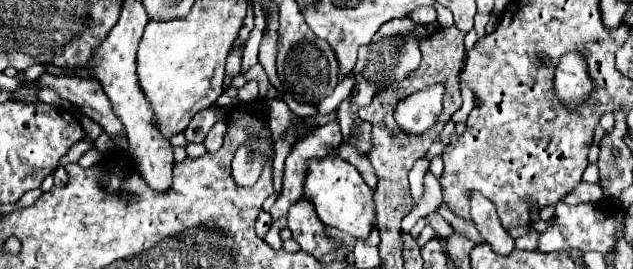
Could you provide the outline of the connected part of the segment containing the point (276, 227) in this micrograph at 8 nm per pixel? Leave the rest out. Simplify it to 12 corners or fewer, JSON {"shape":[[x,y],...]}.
{"shape":[[284,217],[274,222],[264,240],[274,249],[282,248],[282,227],[287,226]]}

